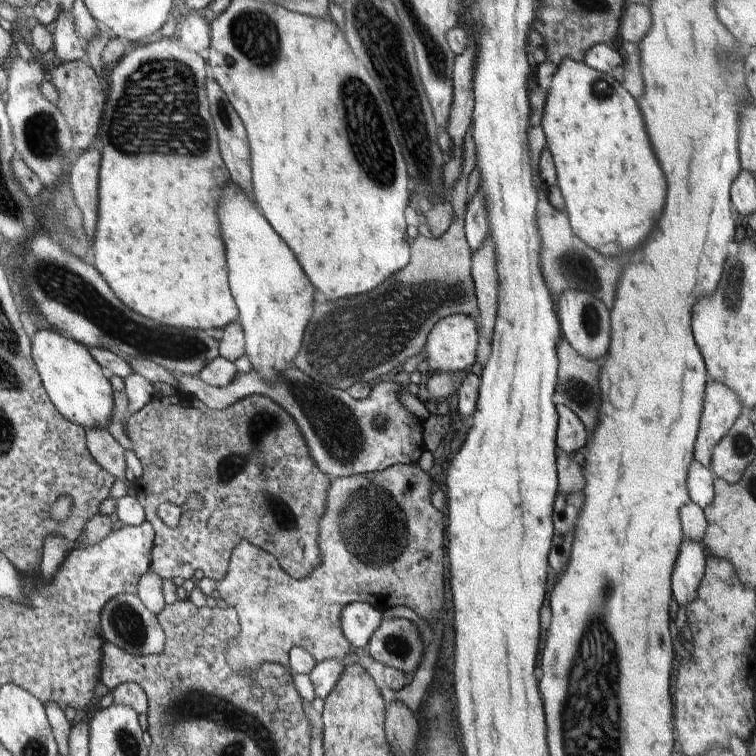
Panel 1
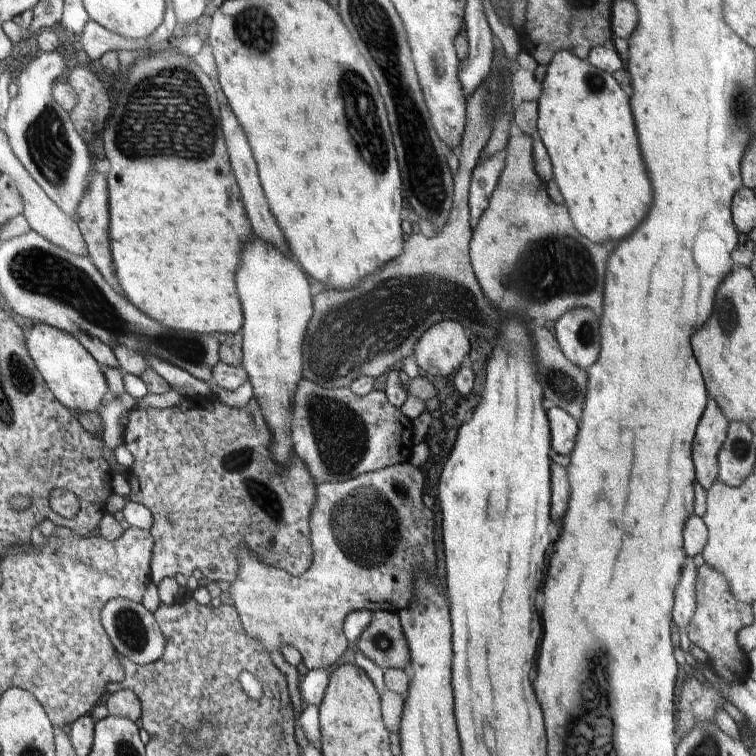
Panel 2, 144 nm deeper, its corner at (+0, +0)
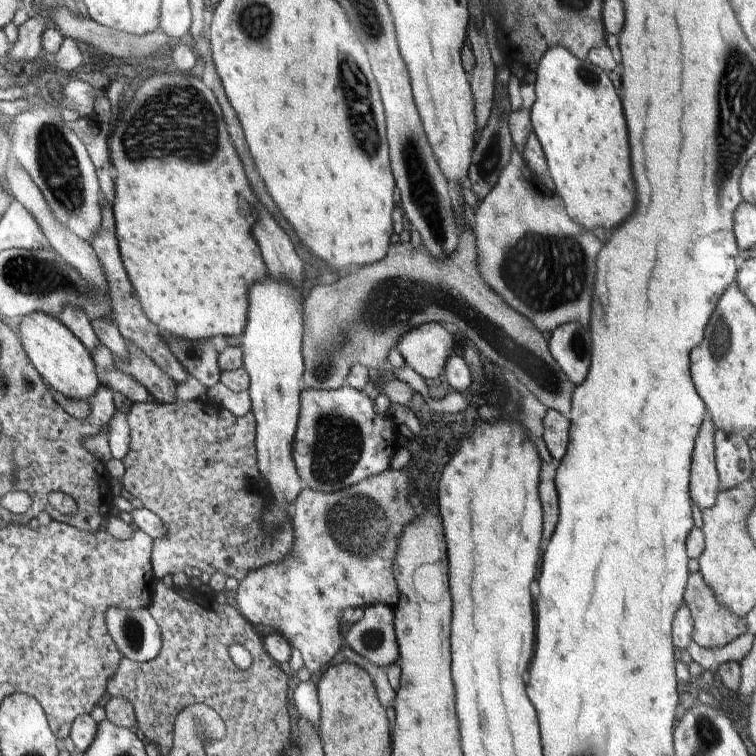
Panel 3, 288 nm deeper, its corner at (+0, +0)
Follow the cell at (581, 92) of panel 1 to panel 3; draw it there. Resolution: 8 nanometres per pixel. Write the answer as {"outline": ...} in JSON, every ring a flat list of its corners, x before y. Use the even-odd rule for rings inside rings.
{"outline":[[553,46,545,50,535,68,535,102,529,108,533,134,537,136,545,160,547,160,547,178,555,184,555,194,561,196,567,216,585,230,595,228,613,228,629,212,633,212,635,188,629,172,629,148,625,120,621,114,621,98,607,78,607,72,591,64,587,58,579,60,569,50]]}

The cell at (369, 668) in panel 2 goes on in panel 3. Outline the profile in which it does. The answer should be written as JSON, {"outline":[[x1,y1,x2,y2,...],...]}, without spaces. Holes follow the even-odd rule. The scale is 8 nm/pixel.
{"outline":[[343,644,343,646,339,648,339,652,337,652,337,660,343,662,343,658,345,658,345,664,355,664,357,668,361,668,361,670,369,676,369,680,373,682,375,694,377,694,377,702,379,702,383,708,389,708,389,706,393,704,393,700,395,700,395,692,389,688,383,668,377,668,377,666,373,666,371,662,367,662,365,658,357,656,357,654,355,654,349,646,345,646,345,644]]}

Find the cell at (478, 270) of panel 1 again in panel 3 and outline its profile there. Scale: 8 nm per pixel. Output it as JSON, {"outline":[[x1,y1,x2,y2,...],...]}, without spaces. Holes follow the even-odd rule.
{"outline":[[513,148,511,156,509,156,509,164,501,170,497,184,491,188,491,192,481,200,479,208,473,210,471,214,471,232,475,234,475,246,477,246,477,272,479,276,485,280,485,284,493,290,493,294,497,294,503,304,507,304,511,310,515,310,519,316,523,316,525,320,529,320,541,334,551,334,557,326,567,324,567,322,579,322,583,328,587,328,587,320,589,320,589,296,591,296,591,286,593,286,593,270,595,270,595,256,601,250,601,244,605,244,607,234,601,228,595,230,585,230,579,224,575,224,567,212,565,212,565,204,561,200,559,194,553,194,545,184,543,178,539,178,535,172,529,170,529,166,525,164,525,160,521,158,521,154]]}

